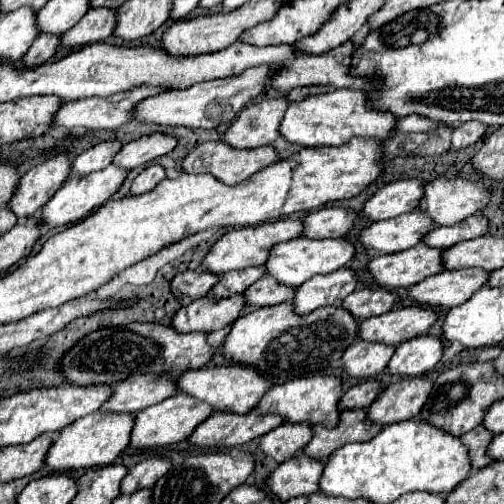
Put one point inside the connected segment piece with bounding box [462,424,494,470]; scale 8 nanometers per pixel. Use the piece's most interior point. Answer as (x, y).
(477, 440)

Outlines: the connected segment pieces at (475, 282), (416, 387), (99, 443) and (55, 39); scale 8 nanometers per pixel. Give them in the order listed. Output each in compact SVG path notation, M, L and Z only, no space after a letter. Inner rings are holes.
M464 268L464 270L444 270L442 274L430 276L420 284L410 288L410 296L422 306L440 306L454 308L468 302L474 292L484 286L488 272L482 268Z
M408 378L390 384L384 394L370 406L368 418L380 424L392 424L416 418L422 404L426 404L432 390L432 382L426 378Z
M94 412L88 414L70 426L66 426L54 440L48 450L48 460L44 470L48 472L66 472L78 468L94 468L112 464L130 444L130 432L134 426L134 414L130 412Z
M38 36L32 44L32 48L22 58L22 66L34 68L38 64L48 62L60 48L60 36Z

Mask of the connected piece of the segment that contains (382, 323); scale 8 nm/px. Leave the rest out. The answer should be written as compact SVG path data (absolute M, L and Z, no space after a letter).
M422 306L394 308L386 314L360 322L362 340L380 340L386 344L402 344L410 338L428 334L428 328L438 320L438 312Z

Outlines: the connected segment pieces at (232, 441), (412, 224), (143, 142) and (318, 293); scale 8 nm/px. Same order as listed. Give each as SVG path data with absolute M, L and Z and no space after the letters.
M214 412L206 422L200 424L200 428L194 430L194 434L188 440L192 444L210 448L238 446L268 434L270 430L278 428L284 422L286 420L280 420L280 416L262 412L248 412L248 414Z
M410 212L390 220L374 222L362 230L360 242L376 254L394 254L416 246L434 230L434 220L426 212Z
M154 132L148 136L142 136L134 142L128 142L118 156L114 158L114 164L124 166L124 168L138 168L138 166L146 166L152 164L156 158L172 152L178 144L178 138L172 134L162 134L162 132Z
M340 268L332 274L310 278L296 288L296 296L292 300L296 314L308 314L316 308L344 302L344 298L356 290L358 280L360 278L352 268Z

